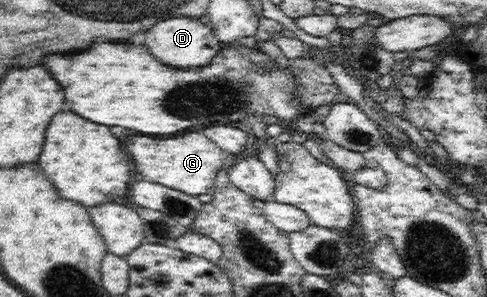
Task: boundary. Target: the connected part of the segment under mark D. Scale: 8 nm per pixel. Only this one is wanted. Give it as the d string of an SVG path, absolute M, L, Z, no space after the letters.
M177 16L159 21L151 31L145 33L145 45L151 53L167 65L173 67L199 67L209 66L215 54L221 50L222 44L214 33L209 22L204 19Z

